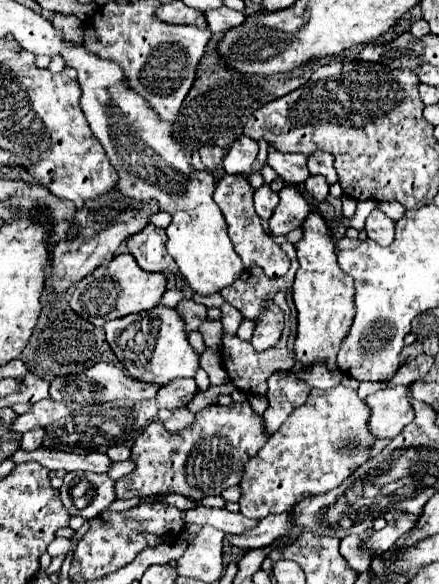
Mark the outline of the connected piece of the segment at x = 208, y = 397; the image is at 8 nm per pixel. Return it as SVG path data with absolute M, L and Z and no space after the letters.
M224 384L224 386L210 386L206 392L198 392L196 396L194 396L194 400L188 404L188 408L192 410L192 412L200 412L202 408L206 408L206 406L210 406L212 402L216 402L216 398L222 394L222 392L232 392L234 390L234 386L232 384Z

